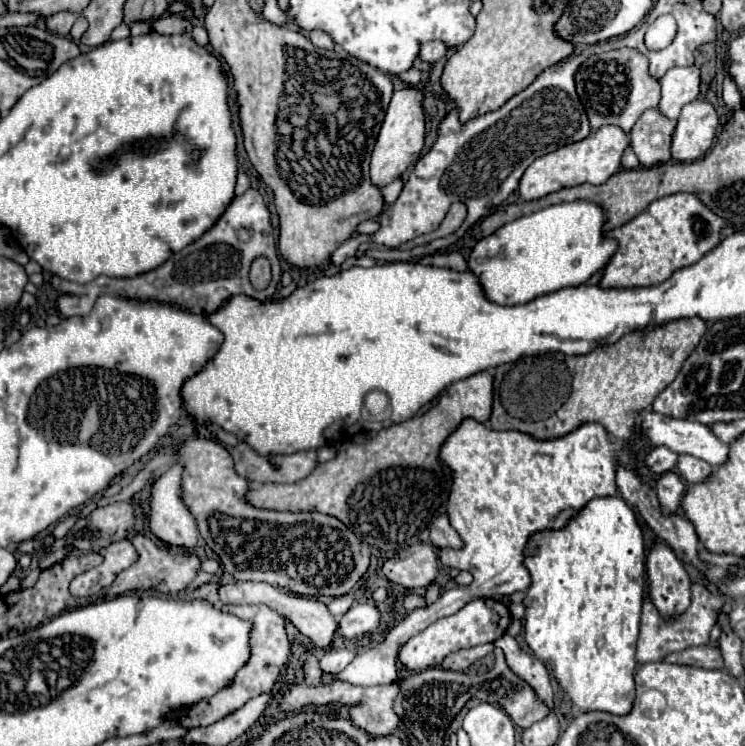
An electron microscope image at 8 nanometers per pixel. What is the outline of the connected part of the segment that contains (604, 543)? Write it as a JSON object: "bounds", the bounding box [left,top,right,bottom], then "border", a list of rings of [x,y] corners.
{"bounds":[525,496,645,714],"border":[[[619,496],[591,500],[563,530],[531,536],[525,566],[533,580],[525,598],[525,642],[535,658],[547,666],[579,712],[629,714],[635,700],[635,644],[645,594],[645,544],[633,510]]]}

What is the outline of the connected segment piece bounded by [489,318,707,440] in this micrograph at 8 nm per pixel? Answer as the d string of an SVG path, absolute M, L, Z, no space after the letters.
M683 318L659 326L651 332L631 332L623 336L617 344L599 346L585 356L565 356L565 354L545 354L539 358L521 358L517 362L499 366L495 370L495 402L489 420L491 430L517 430L533 436L535 440L561 438L581 424L597 422L607 428L607 432L619 440L631 440L637 434L635 420L643 410L651 408L655 394L665 390L681 370L687 356L695 350L707 324L701 318Z

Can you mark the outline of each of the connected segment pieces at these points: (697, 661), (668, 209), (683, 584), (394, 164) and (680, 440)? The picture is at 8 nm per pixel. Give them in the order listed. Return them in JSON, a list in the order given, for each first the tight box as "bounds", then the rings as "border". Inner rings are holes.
[{"bounds":[665,646,725,668],"border":[[[697,646],[697,648],[687,648],[675,654],[665,656],[667,664],[687,664],[687,666],[697,666],[697,668],[725,668],[721,652],[711,646]]]},{"bounds":[599,194,725,286],"border":[[[671,194],[651,202],[651,206],[635,216],[621,228],[611,230],[607,236],[619,240],[619,250],[605,266],[599,286],[649,286],[665,282],[675,270],[699,262],[709,250],[721,244],[725,222],[713,214],[693,194]]]},{"bounds":[647,542,691,620],"border":[[[665,542],[649,548],[647,584],[651,602],[665,620],[675,620],[691,604],[691,580]]]},{"bounds":[371,88,425,188],"border":[[[401,88],[393,94],[389,110],[385,114],[383,126],[379,130],[375,148],[371,152],[371,182],[377,188],[401,178],[401,174],[413,166],[423,150],[425,142],[425,114],[423,114],[423,94],[417,88]]]},{"bounds":[643,412,729,468],"border":[[[645,412],[643,432],[655,446],[661,444],[679,454],[693,454],[713,468],[723,466],[729,458],[729,444],[721,442],[709,426],[699,426],[699,422],[675,422],[675,418]]]}]

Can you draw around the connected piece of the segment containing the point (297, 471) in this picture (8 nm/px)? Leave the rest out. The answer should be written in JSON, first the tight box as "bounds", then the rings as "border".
{"bounds":[231,442,317,484],"border":[[[241,442],[231,450],[231,456],[235,460],[235,470],[239,476],[261,484],[263,482],[291,484],[309,476],[317,466],[317,450],[277,454],[277,456],[271,456],[269,460],[265,456],[259,456],[245,442]]]}

